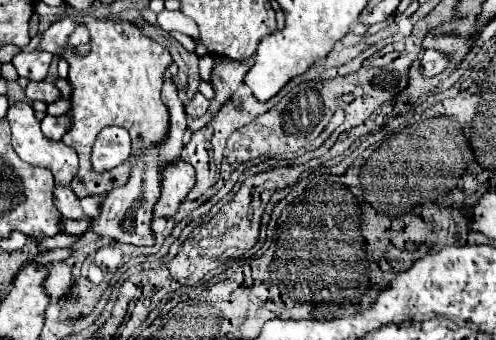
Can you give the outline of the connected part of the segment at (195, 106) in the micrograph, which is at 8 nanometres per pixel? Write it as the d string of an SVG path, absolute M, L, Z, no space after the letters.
M197 94L191 104L185 106L185 112L187 116L193 116L193 118L199 118L203 114L207 114L207 108L209 108L209 100L203 96L203 94Z

